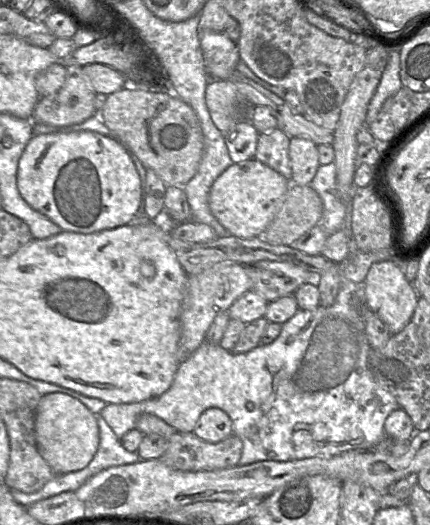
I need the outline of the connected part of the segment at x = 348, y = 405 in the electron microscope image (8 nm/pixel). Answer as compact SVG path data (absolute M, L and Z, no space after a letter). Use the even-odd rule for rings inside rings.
M343 277L340 282L339 292L336 297L336 300L331 306L323 307L320 305L313 310L298 309L298 311L292 318L282 324L281 333L272 343L268 345L260 344L248 352L233 353L232 351L227 351L223 349L219 344L214 344L208 342L207 340L204 340L194 352L192 352L185 360L180 363L180 366L175 374L174 380L170 388L166 392L157 397L153 397L151 399L136 403L109 403L100 412L100 414L95 415L97 417L97 424L99 426L99 446L93 459L85 468L74 472L56 475L54 478L48 481L41 489L33 493L23 492L23 497L33 500L31 501L31 504L33 504L40 500L58 495L62 492L75 492L93 475L97 474L98 472L104 469L113 466L120 466L138 462L140 458L137 452L127 451L123 447L120 439L129 430L136 428L138 418L145 413L159 417L168 425L174 427L177 432L193 432L196 422L198 421L200 415L206 409L219 408L223 410L224 412L226 412L226 414L228 414L232 421L232 433L238 436L243 443L243 449L238 465L247 465L259 461L291 461L312 457L331 457L349 450L373 449L376 445L380 444L385 439L384 422L386 418L392 411L400 408L400 405L396 401L395 397L390 394L387 390L385 390L375 380L368 368L367 356L370 349L370 345L367 341L365 333L365 324L361 317L362 302L364 302L364 283L356 283L348 278ZM248 402L252 402L254 404L253 410L248 410L246 408L246 404Z

